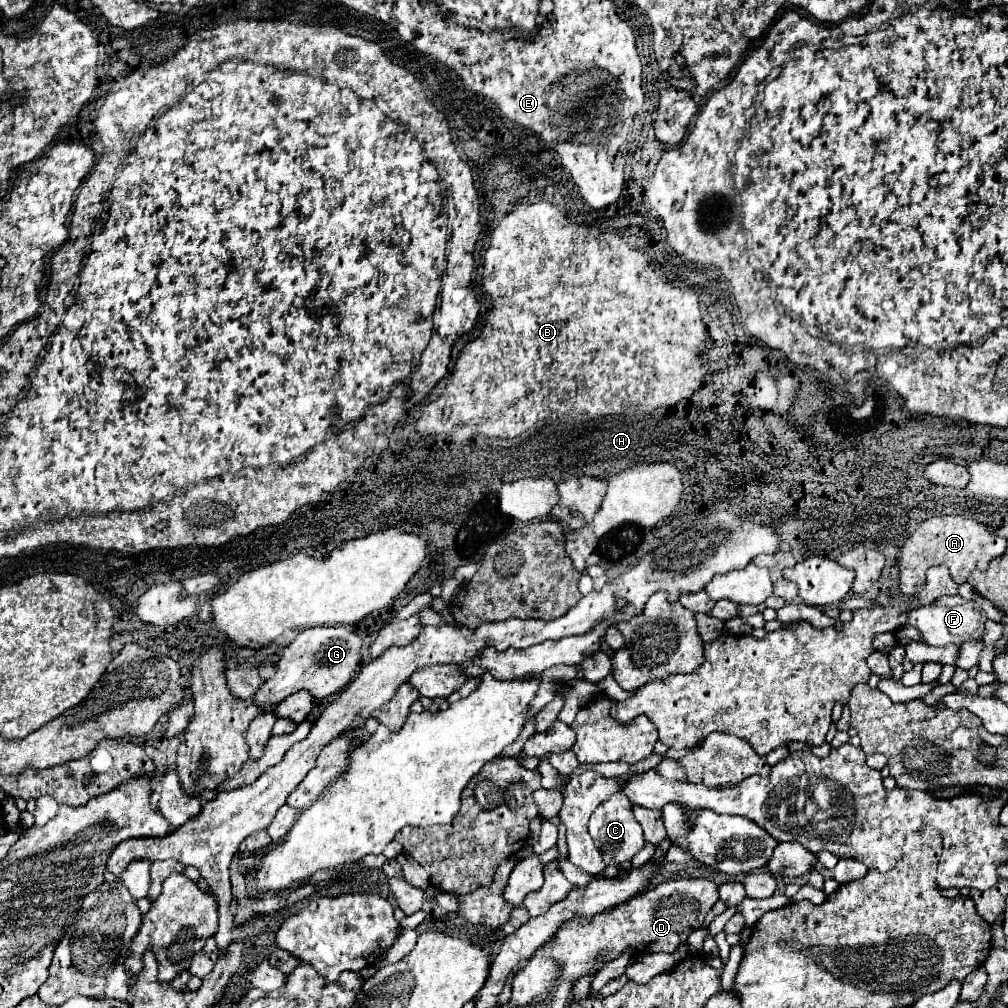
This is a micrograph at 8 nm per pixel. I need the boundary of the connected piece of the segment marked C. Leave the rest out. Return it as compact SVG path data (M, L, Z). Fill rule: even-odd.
M616 793L612 795L608 801L604 801L590 817L590 823L588 823L588 831L594 839L596 845L600 845L600 851L602 851L602 857L608 865L612 863L618 863L618 861L626 861L626 859L632 859L642 847L644 847L644 837L642 837L642 827L640 823L634 819L634 813L632 813L632 805L630 801L626 799L626 795L622 793Z

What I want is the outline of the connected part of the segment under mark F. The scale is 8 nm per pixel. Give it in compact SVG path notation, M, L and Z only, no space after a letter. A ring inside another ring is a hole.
M956 595L956 597L942 597L932 605L918 607L918 609L910 611L908 623L922 631L926 645L944 647L950 643L964 643L966 639L980 639L980 635L984 633L986 613L976 601L970 601L970 599Z

